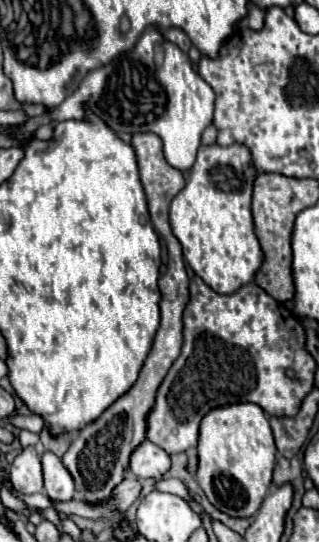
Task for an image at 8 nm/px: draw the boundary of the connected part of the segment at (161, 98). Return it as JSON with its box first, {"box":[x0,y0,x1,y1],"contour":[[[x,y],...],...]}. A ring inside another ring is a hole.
{"box":[18,29,214,171],"contour":[[[148,29],[132,51],[122,53],[112,63],[88,73],[80,87],[52,113],[26,119],[18,131],[18,137],[32,137],[32,131],[36,131],[42,123],[68,119],[84,121],[86,111],[98,115],[116,133],[156,133],[164,143],[166,161],[178,171],[188,171],[194,165],[196,151],[200,147],[200,135],[212,123],[214,91],[192,69],[186,53],[164,41],[160,31]],[[154,39],[158,43],[154,43]]]}

